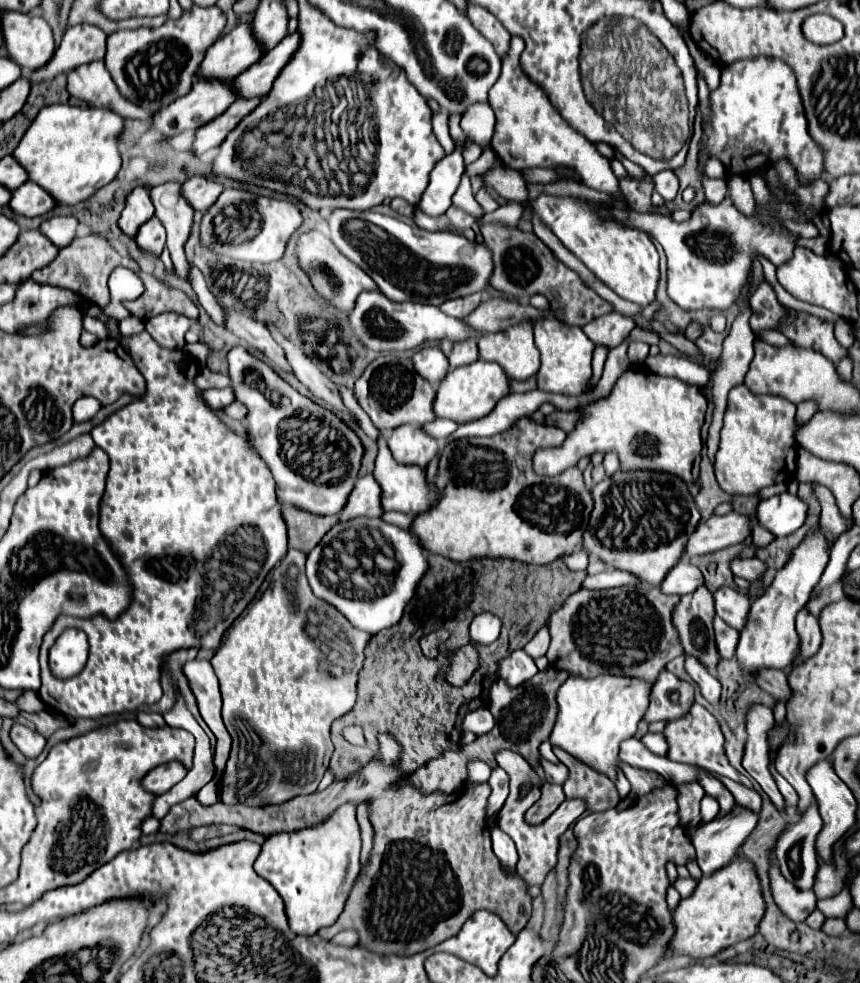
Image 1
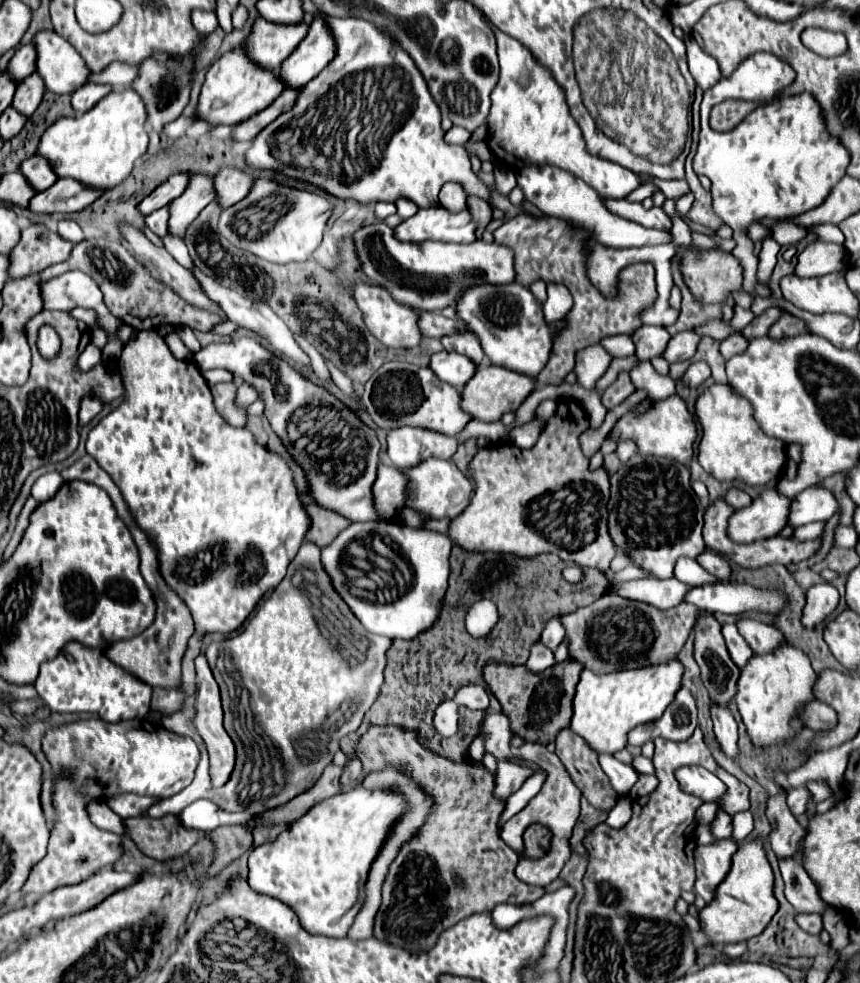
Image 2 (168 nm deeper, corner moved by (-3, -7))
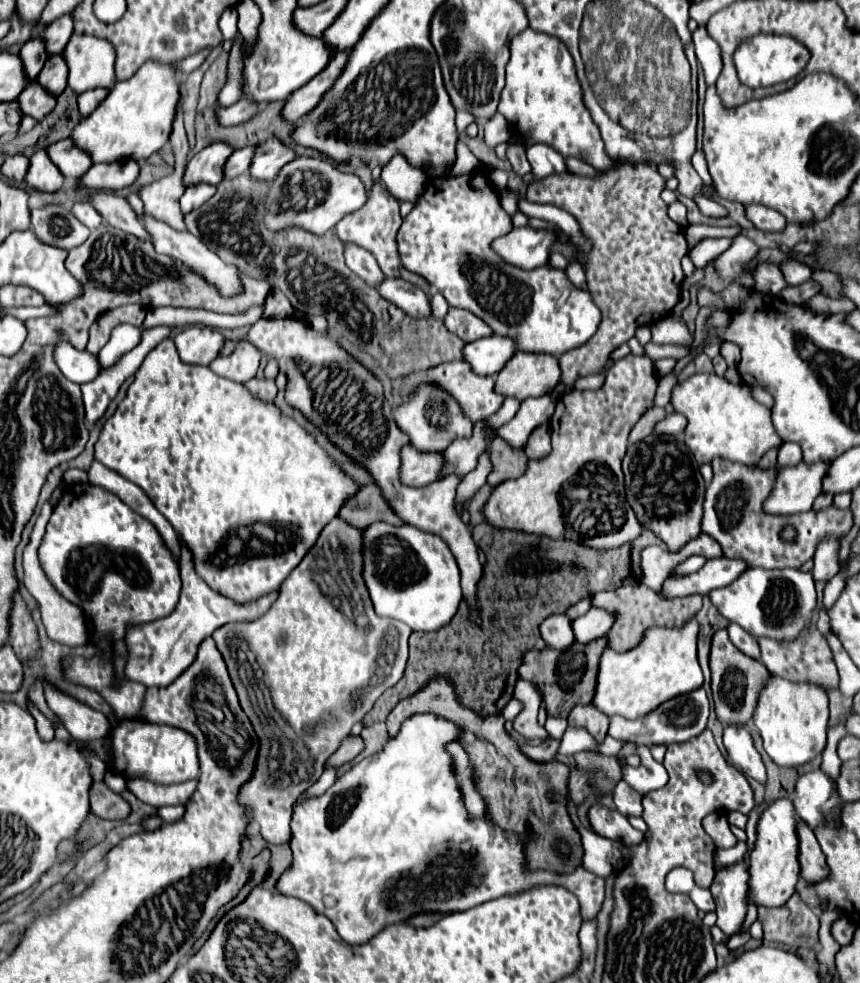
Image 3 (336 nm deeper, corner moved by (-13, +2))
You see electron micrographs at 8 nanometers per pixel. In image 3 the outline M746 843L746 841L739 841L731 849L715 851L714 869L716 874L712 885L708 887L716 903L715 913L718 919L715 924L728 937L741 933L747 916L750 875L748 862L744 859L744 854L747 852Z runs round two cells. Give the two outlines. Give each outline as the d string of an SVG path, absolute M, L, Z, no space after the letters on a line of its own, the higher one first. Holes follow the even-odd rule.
M739 841L731 849L717 849L714 857L715 871L741 862L744 859L744 854L747 852L746 843L746 841Z
M745 859L716 871L708 887L716 903L716 926L726 934L735 936L743 930L749 902L749 867Z

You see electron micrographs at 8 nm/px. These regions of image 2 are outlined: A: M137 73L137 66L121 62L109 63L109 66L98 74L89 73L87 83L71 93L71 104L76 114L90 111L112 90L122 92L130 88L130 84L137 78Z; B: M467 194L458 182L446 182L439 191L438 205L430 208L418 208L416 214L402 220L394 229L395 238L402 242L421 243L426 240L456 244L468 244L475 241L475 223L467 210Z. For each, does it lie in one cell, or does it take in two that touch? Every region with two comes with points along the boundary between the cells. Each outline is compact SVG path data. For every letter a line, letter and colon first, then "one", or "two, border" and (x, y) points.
A: two, border (87, 82), (106, 83), (112, 89)
B: two, border (438, 206), (442, 206), (449, 212), (466, 209)

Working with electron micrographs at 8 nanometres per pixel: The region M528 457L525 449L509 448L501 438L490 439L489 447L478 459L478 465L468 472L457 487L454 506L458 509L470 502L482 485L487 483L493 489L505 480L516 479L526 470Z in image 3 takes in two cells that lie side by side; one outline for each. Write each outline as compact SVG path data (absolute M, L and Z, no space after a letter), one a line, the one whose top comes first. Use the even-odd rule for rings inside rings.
M497 437L490 439L488 449L492 470L486 477L486 483L491 489L505 480L516 479L524 474L528 465L525 449L509 448L508 444Z
M489 449L484 451L478 459L478 465L474 470L468 472L466 476L460 481L457 487L454 506L458 509L462 508L460 504L464 505L470 502L471 498L476 494L477 490L486 483L486 477L492 470L492 463L489 459Z

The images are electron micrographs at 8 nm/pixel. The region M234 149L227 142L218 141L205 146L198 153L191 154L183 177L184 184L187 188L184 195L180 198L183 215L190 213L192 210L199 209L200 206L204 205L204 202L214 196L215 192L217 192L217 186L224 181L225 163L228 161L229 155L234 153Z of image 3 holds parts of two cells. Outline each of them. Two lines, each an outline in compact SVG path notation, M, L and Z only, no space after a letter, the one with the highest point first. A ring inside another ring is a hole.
M218 141L205 146L198 153L192 153L183 177L185 186L202 182L219 186L224 181L225 163L234 149L227 142Z
M207 182L187 186L184 195L180 198L183 215L199 209L200 206L204 205L204 202L214 196L215 192L217 192L217 187L207 184Z

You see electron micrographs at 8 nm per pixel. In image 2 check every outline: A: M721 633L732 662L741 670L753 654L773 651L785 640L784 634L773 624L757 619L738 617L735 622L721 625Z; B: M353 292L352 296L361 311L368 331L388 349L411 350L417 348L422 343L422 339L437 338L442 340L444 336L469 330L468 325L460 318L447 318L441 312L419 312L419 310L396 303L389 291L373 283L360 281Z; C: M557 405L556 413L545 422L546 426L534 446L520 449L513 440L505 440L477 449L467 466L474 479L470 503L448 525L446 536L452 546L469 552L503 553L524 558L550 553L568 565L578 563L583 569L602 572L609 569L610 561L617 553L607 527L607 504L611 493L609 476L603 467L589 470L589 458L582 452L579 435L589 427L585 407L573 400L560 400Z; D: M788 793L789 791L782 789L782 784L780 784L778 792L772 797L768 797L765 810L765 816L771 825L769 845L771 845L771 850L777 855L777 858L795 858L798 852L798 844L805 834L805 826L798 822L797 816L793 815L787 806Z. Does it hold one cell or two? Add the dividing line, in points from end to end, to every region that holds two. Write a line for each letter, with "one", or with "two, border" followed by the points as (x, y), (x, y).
A: two, border (735, 622), (737, 631), (753, 653)
B: two, border (419, 312), (417, 324), (425, 337)
C: one
D: one

